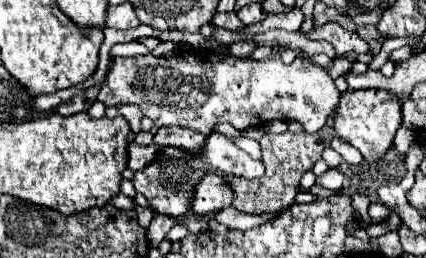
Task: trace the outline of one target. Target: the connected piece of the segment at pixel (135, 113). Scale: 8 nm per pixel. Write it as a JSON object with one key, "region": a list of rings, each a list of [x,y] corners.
{"region":[[[120,105],[120,107],[108,107],[106,109],[106,115],[122,115],[126,117],[132,133],[138,133],[140,131],[140,119],[142,119],[142,111],[138,105]]]}

